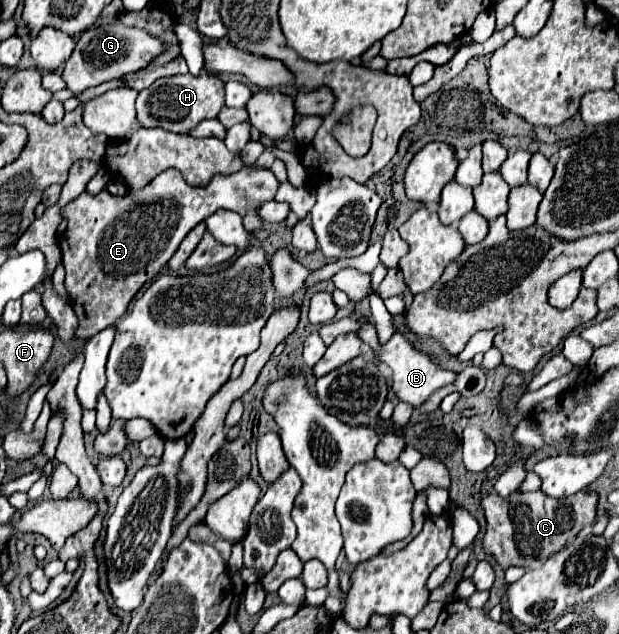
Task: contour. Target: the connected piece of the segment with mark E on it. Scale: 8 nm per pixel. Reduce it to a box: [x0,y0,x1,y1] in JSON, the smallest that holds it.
[58,166,280,338]

